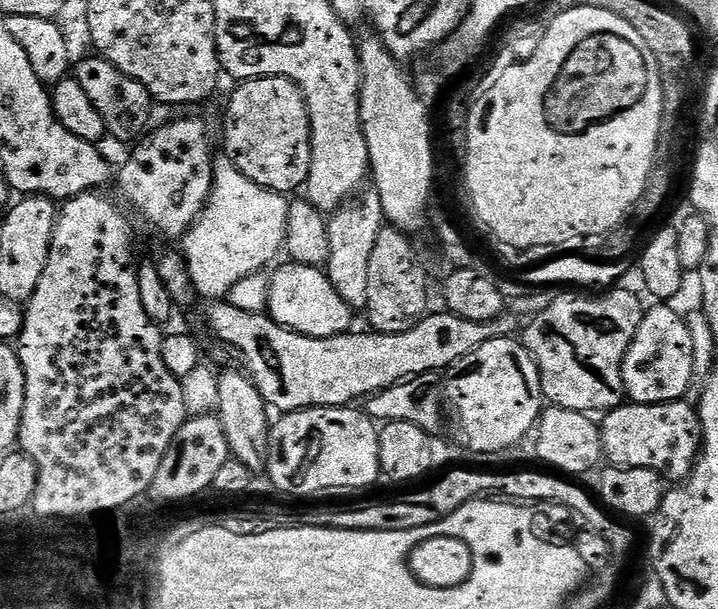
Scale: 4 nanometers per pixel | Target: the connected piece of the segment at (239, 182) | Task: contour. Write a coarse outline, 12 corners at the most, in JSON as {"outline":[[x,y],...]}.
{"outline":[[227,154],[183,233],[197,297],[227,297],[281,255],[289,197]]}

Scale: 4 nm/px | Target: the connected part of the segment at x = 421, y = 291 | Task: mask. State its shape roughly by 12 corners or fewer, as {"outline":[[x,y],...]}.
{"outline":[[385,226],[370,253],[367,327],[409,332],[429,311],[409,233]]}

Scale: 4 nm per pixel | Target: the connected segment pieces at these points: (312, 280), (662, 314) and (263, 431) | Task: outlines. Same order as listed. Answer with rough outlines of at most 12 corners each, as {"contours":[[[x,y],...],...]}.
{"contours":[[[284,262],[266,312],[284,328],[330,338],[353,327],[323,267]],[[645,311],[622,362],[633,404],[684,400],[698,372],[685,317]],[[243,370],[220,372],[216,412],[229,453],[268,458],[269,405]]]}

